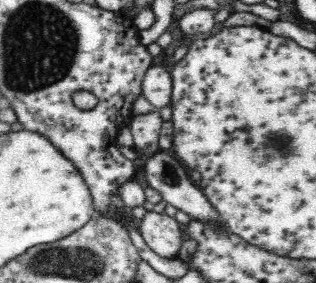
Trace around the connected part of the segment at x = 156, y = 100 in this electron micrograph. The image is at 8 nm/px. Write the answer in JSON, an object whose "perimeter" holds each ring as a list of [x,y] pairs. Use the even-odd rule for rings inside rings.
{"perimeter":[[[150,67],[142,80],[142,93],[154,109],[160,109],[172,100],[172,75],[163,67]]]}

